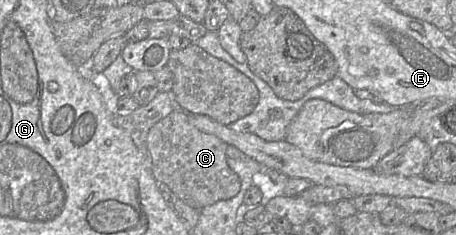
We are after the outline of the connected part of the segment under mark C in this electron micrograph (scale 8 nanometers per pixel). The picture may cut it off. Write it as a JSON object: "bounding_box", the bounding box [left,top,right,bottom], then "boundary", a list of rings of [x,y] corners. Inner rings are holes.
{"bounding_box":[147,108,241,209],"boundary":[[[176,108],[149,130],[147,155],[151,173],[159,185],[193,208],[201,209],[232,198],[240,191],[241,183],[227,164],[227,146],[217,136],[197,129],[189,121],[188,113]]]}

